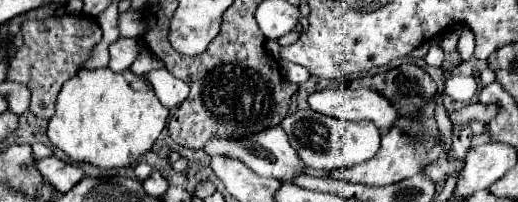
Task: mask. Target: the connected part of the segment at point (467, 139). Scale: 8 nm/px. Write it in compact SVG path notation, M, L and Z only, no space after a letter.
M463 128L453 138L449 158L465 158L469 148L471 148L471 128Z

